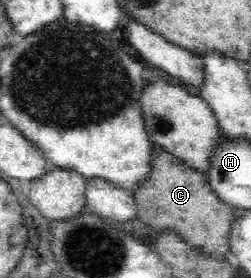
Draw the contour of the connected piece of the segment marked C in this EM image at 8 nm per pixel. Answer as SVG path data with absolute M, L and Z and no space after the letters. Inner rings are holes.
M152 145L149 172L132 190L136 201L136 215L152 228L152 232L172 230L190 246L213 255L223 253L229 257L227 240L235 208L220 201L209 189L204 174L186 166L180 158Z

